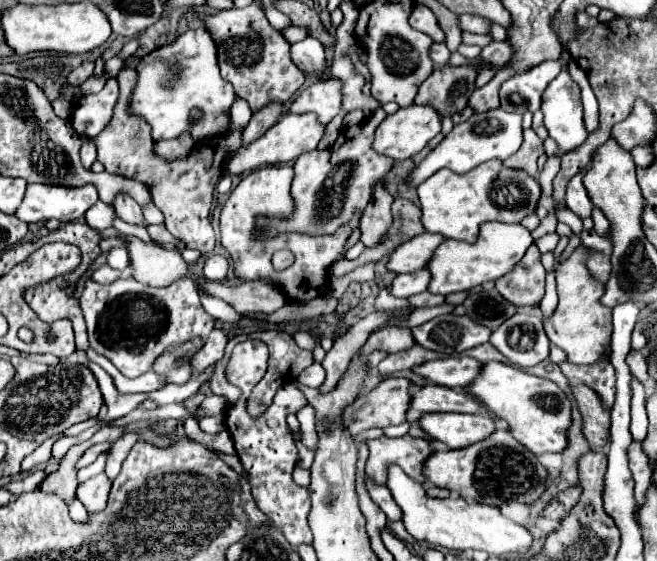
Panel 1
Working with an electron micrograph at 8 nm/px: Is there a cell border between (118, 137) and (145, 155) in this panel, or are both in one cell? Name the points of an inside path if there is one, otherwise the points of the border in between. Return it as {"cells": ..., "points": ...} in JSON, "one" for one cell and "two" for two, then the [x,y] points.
{"cells":"one","points":[[131,146]]}

